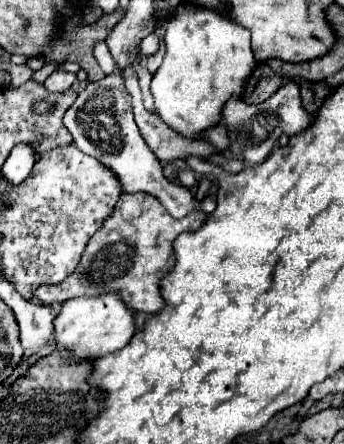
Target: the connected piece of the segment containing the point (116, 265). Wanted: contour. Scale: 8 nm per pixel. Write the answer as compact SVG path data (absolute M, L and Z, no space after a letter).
M122 194L116 202L114 212L90 238L76 272L72 272L60 284L40 286L36 290L36 298L42 304L54 306L74 296L94 296L108 290L120 290L124 302L134 312L156 314L160 308L164 308L160 278L164 278L164 274L168 274L176 264L172 246L176 236L186 230L198 230L204 220L204 212L192 212L186 218L174 220L168 210L164 210L164 206L158 202L158 198L150 194Z

